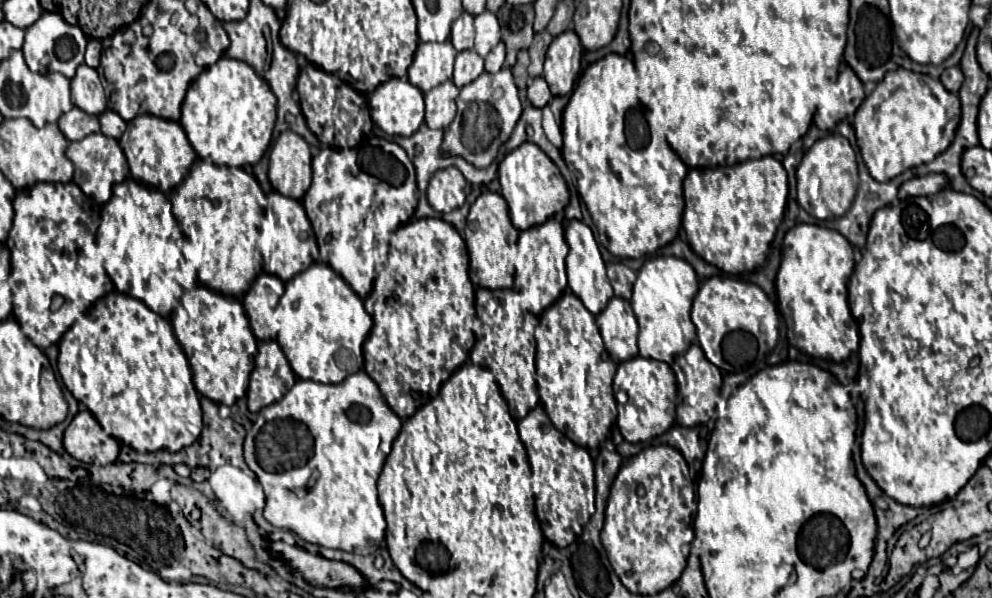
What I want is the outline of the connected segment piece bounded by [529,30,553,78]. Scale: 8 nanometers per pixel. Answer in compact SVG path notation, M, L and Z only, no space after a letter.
M545 30L541 34L535 34L533 38L533 44L529 48L529 56L531 56L531 64L529 64L529 76L535 78L535 76L541 76L543 72L543 60L545 60L545 52L551 44L553 36Z

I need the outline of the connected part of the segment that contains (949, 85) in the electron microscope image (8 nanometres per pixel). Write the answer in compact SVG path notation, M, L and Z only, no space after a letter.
M959 67L949 68L941 74L941 82L943 86L949 90L949 92L957 92L961 88L961 82L963 82L963 74Z

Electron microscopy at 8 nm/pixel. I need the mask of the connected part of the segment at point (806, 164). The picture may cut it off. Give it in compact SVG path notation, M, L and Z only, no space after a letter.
M829 134L827 138L817 140L803 156L799 168L797 168L797 198L801 208L819 218L819 220L827 220L827 218L839 218L843 216L859 186L859 173L855 150L853 150L849 140L843 138L841 134Z

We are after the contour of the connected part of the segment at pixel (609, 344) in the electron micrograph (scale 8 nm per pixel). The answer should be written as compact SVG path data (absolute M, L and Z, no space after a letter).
M611 298L607 308L597 316L597 326L605 350L615 362L625 362L637 356L637 318L625 298Z

